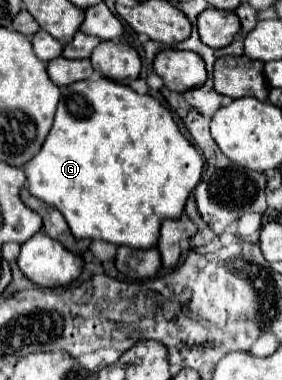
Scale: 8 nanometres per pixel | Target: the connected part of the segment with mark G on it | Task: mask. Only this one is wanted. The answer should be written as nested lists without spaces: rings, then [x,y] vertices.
[[[101,78],[97,82],[75,82],[67,88],[67,94],[63,96],[63,100],[57,106],[57,114],[55,114],[55,122],[51,132],[47,134],[47,140],[43,142],[43,148],[39,150],[39,154],[35,156],[35,160],[31,160],[31,164],[27,164],[27,188],[29,192],[39,198],[45,200],[47,204],[55,206],[67,220],[71,234],[81,240],[81,238],[91,238],[91,240],[103,240],[103,242],[111,242],[115,246],[129,246],[129,248],[137,248],[137,250],[147,250],[151,246],[157,244],[159,238],[159,228],[161,228],[161,220],[165,218],[179,218],[183,214],[185,202],[189,192],[199,184],[203,172],[203,158],[201,154],[189,144],[189,140],[179,132],[171,112],[167,108],[163,108],[159,104],[159,100],[151,98],[149,94],[141,96],[137,92],[133,92],[129,86],[123,84],[115,84],[107,78]]]

